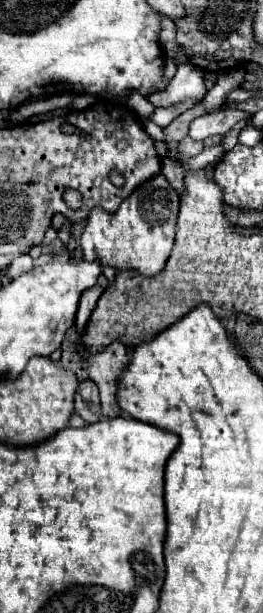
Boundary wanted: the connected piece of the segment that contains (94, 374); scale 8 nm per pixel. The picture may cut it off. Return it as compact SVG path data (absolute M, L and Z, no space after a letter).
M114 342L100 354L86 354L84 360L88 362L90 380L94 380L100 390L102 418L108 420L120 416L116 392L118 392L120 374L128 366L128 350L122 346L122 342Z

